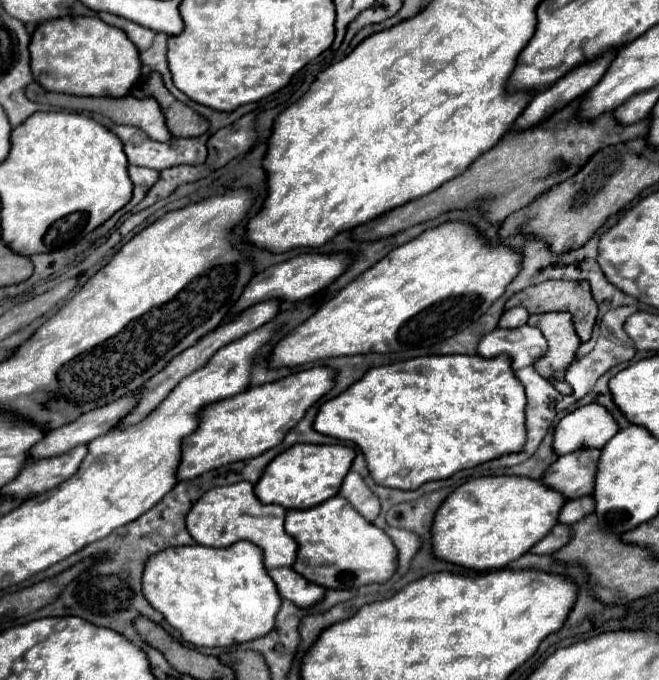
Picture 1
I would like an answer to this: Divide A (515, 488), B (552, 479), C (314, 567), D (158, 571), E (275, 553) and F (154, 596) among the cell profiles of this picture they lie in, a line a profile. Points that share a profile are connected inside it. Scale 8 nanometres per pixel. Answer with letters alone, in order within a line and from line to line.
A
B
C
D F
E

